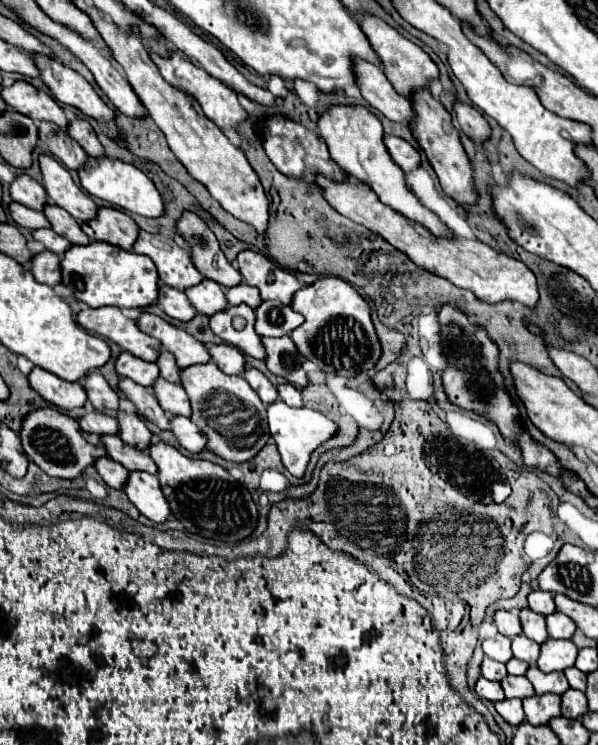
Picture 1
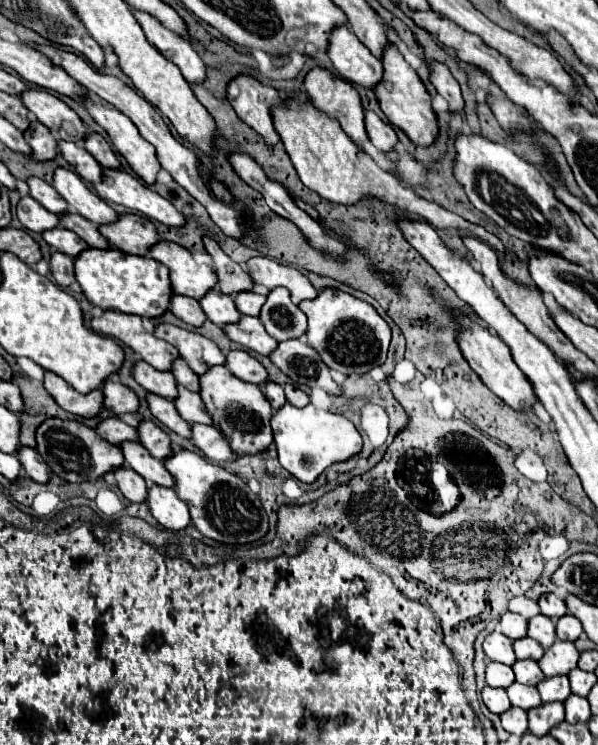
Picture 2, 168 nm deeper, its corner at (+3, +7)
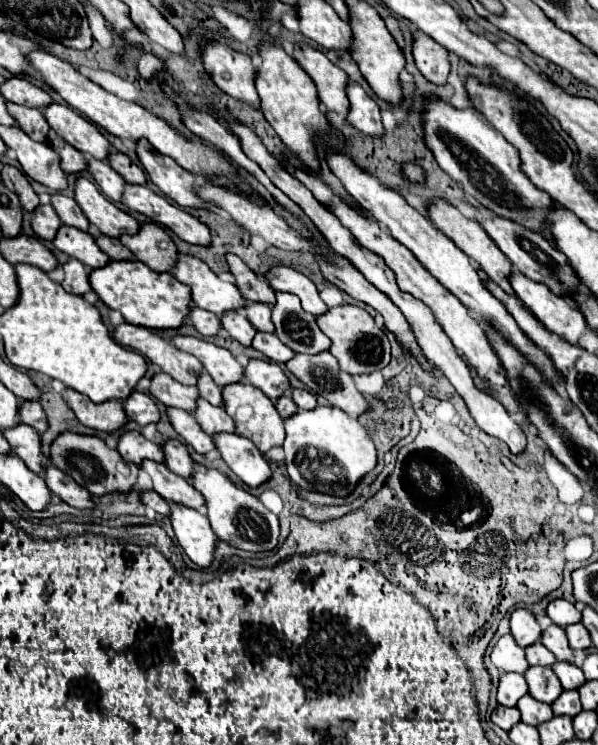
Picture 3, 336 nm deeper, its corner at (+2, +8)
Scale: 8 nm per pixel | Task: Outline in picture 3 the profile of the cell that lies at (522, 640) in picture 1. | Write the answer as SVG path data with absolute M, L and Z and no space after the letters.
M540 640L536 644L530 644L524 650L526 650L526 660L530 666L536 666L536 664L538 666L552 666L556 662L554 654L548 648L544 648L544 644Z

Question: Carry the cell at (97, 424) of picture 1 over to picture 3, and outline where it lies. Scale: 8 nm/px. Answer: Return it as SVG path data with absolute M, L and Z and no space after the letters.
M134 430L124 432L118 438L118 450L120 450L124 460L136 462L136 464L140 464L144 458L150 458L150 460L156 460L156 462L164 462L162 448L156 442L146 440L140 432L134 432Z

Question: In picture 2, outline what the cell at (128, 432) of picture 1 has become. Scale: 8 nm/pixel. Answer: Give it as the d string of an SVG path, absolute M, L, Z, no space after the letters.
M143 421L141 423L139 439L141 439L143 447L147 447L149 453L159 461L165 461L167 457L171 457L175 453L169 435L161 427L157 427L153 421Z

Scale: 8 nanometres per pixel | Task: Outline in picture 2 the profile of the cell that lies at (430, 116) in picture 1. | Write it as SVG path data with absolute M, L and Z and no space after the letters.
M391 43L383 49L381 63L383 63L383 81L379 85L375 85L375 89L373 89L381 111L387 115L389 123L403 129L415 145L423 145L423 147L431 145L437 135L437 117L433 113L431 97L429 97L425 85L417 77L415 69L403 59L397 45Z

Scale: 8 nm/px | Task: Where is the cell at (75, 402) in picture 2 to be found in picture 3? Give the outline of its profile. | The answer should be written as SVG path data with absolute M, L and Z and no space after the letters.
M66 388L62 392L64 400L68 400L68 406L76 414L76 418L90 428L114 432L126 422L126 414L122 410L122 404L118 400L106 400L104 404L92 404L86 396L80 396L76 390Z

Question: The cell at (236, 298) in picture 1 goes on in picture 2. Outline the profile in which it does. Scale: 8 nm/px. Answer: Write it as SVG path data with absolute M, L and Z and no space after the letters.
M251 291L251 293L239 293L235 295L235 305L243 315L251 315L251 317L259 317L261 307L263 307L265 297Z

